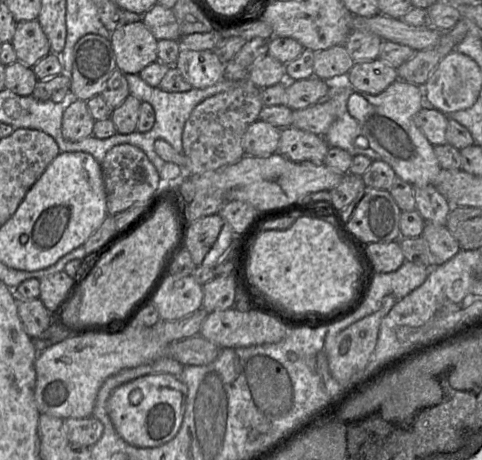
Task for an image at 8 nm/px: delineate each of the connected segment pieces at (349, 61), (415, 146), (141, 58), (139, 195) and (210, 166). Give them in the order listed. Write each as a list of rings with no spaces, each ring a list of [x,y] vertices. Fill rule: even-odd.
[[[336,45],[314,53],[313,75],[322,80],[348,75],[355,64],[345,45]]]
[[[397,79],[378,95],[370,95],[349,86],[343,89],[330,89],[329,97],[335,103],[335,120],[324,135],[330,147],[341,148],[351,156],[364,155],[372,161],[387,163],[396,176],[413,187],[434,185],[441,170],[434,153],[434,146],[427,140],[414,122],[416,114],[426,105],[423,89],[401,79]]]
[[[142,20],[119,26],[110,34],[116,67],[124,74],[139,74],[148,64],[158,60],[157,39]]]
[[[120,144],[111,148],[100,163],[106,192],[107,215],[122,212],[136,202],[145,202],[161,190],[162,181],[155,166],[136,146]]]
[[[247,80],[239,87],[206,98],[193,109],[182,133],[183,153],[189,158],[189,174],[203,174],[225,167],[236,163],[245,155],[242,138],[248,126],[259,119],[263,108],[261,90]]]

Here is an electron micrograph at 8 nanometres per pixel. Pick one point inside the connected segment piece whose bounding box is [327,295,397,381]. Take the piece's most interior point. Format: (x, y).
(352, 347)

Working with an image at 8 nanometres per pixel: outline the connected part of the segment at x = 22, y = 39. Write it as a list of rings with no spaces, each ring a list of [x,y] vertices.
[[[37,20],[18,22],[11,44],[17,61],[30,68],[51,53],[49,40]]]

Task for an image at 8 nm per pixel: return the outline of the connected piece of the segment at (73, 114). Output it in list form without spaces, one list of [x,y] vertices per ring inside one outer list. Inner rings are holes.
[[[70,98],[65,104],[62,118],[63,137],[71,142],[93,135],[95,120],[91,116],[86,101]]]

